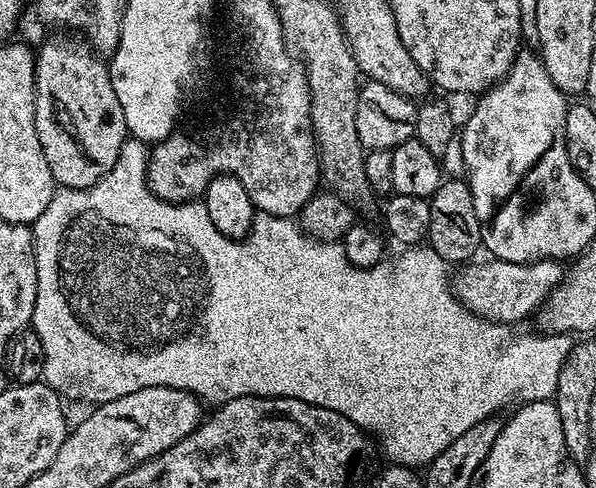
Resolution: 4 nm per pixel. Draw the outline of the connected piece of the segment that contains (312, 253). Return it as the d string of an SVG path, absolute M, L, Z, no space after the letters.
M135 138L125 140L122 150L118 154L118 162L114 162L112 169L97 184L89 188L60 188L53 191L50 206L46 206L46 210L42 210L42 214L36 219L35 224L31 225L32 249L36 255L36 301L34 302L30 328L31 331L35 332L38 339L41 340L41 348L44 351L43 383L49 384L53 390L60 393L61 397L67 398L69 401L71 401L70 399L89 400L89 405L99 406L111 400L117 400L120 396L134 394L134 390L146 390L146 386L170 386L171 388L186 390L204 402L207 402L207 400L223 402L233 400L239 396L285 396L286 398L298 398L302 402L310 402L314 406L322 406L326 410L334 410L338 414L350 418L350 422L354 422L369 433L375 434L377 432L380 435L380 444L384 447L385 454L390 458L389 461L392 464L403 464L413 470L419 469L419 464L421 466L429 465L440 451L446 450L466 430L469 430L470 427L477 425L478 422L482 422L488 417L495 417L497 414L502 413L500 411L503 408L509 407L508 409L511 409L513 406L532 404L536 400L552 400L555 397L559 374L562 373L563 364L572 352L574 345L573 337L568 334L539 334L540 336L531 336L528 332L522 333L521 336L511 336L508 333L511 332L509 325L494 324L490 320L481 320L479 316L468 311L460 303L460 299L457 298L456 293L452 290L450 272L448 276L448 271L450 271L449 265L432 247L408 246L401 251L404 253L393 264L381 262L372 268L356 268L350 262L350 258L346 258L346 250L343 243L334 240L318 240L315 236L309 236L295 219L287 216L266 216L263 214L257 215L255 222L252 223L252 229L249 230L248 235L243 240L234 242L229 236L222 235L214 226L214 222L210 222L210 214L206 214L203 203L185 202L182 204L170 204L167 200L158 199L151 192L148 188L149 155L149 149L146 147L144 141Z

